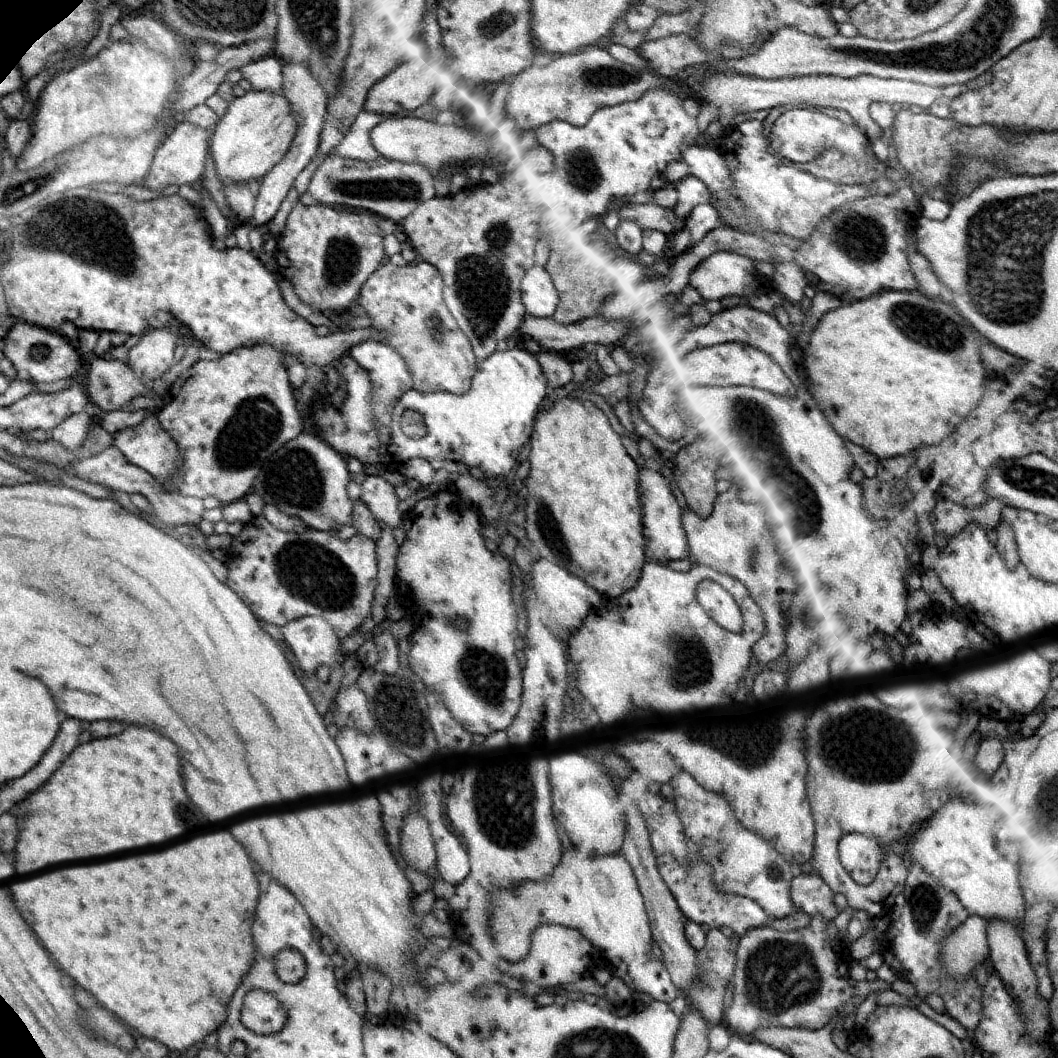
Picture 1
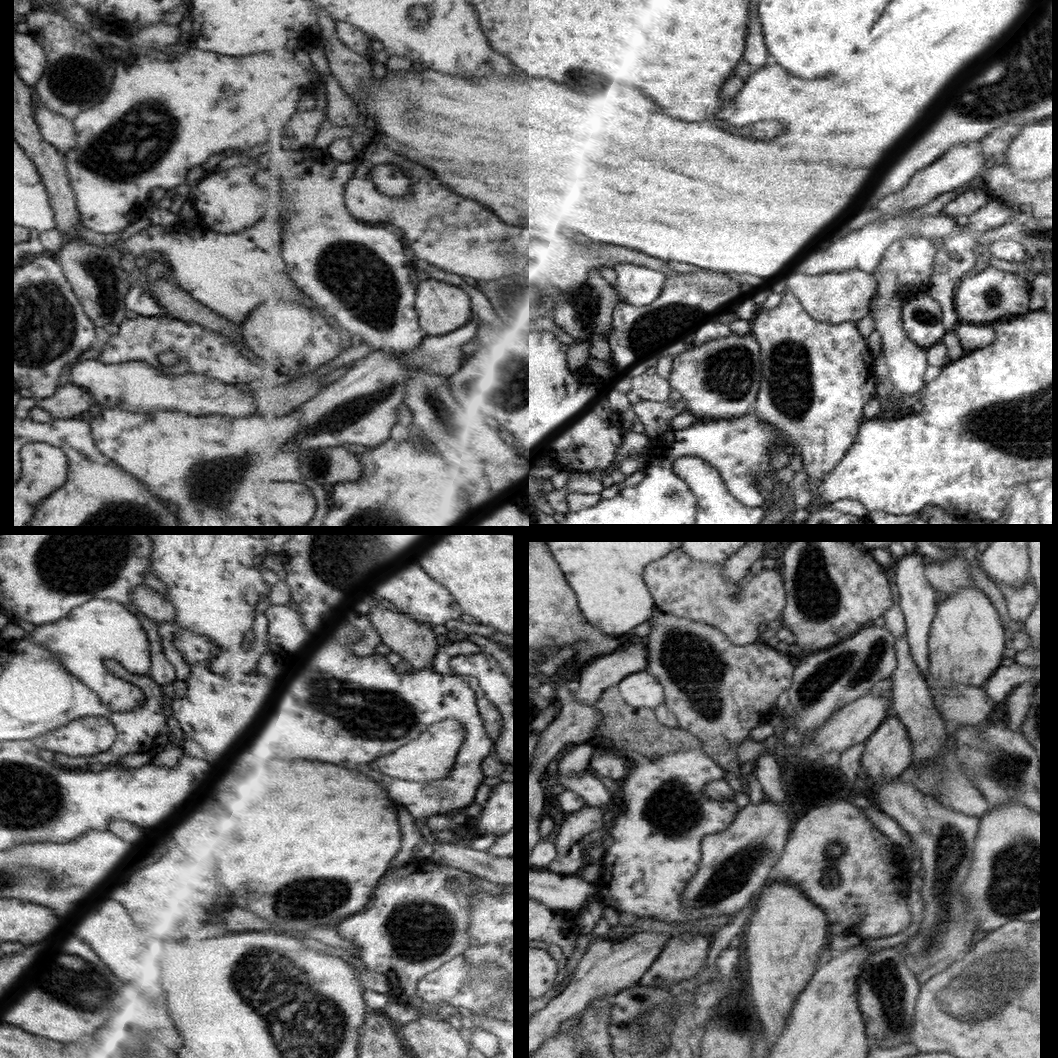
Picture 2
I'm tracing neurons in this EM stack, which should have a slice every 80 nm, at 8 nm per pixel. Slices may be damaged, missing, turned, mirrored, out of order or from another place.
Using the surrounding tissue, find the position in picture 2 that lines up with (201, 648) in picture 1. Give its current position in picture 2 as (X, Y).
(709, 209)

